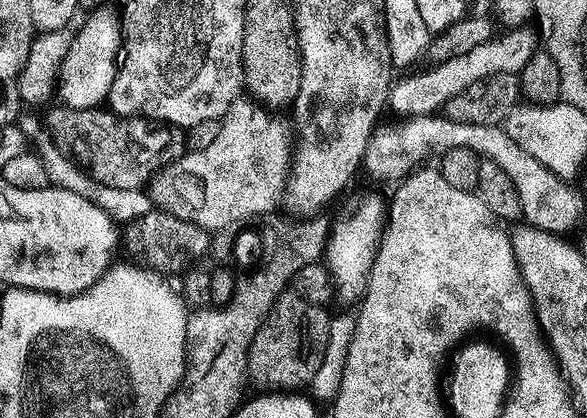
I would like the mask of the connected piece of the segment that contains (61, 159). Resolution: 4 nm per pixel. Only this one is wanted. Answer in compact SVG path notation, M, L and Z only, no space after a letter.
M27 112L20 113L17 125L21 133L24 134L26 141L29 141L32 151L36 153L41 161L50 187L71 190L73 194L79 194L80 197L85 197L89 201L95 202L100 209L119 224L128 224L154 211L155 205L148 191L144 189L121 190L118 187L104 186L103 183L87 175L82 168L74 163L68 153L58 147L53 137L52 129L46 123L44 126L35 115L27 114Z

